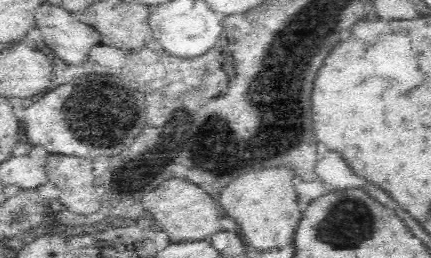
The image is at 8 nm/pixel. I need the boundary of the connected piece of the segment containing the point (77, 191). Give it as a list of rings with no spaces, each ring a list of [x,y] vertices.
[[[64,154],[47,156],[45,171],[48,180],[62,190],[57,203],[70,208],[76,214],[92,214],[102,206],[96,192],[97,180],[92,175],[92,160]]]

